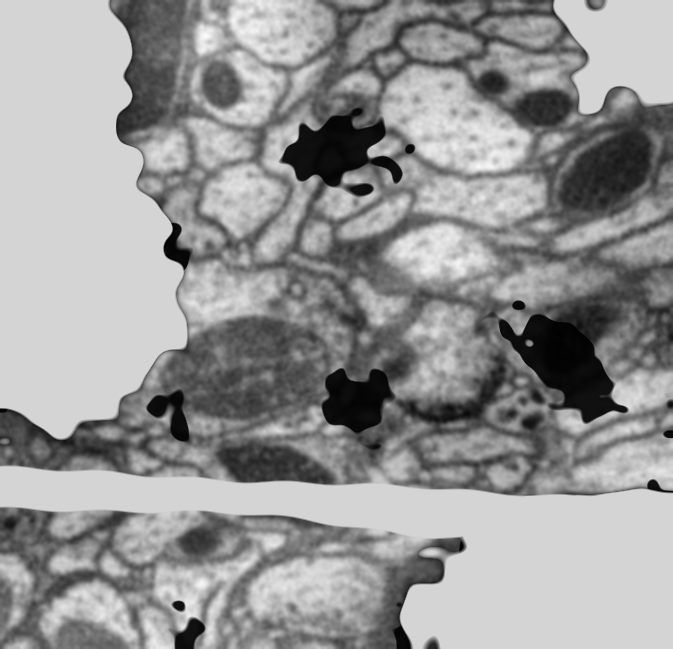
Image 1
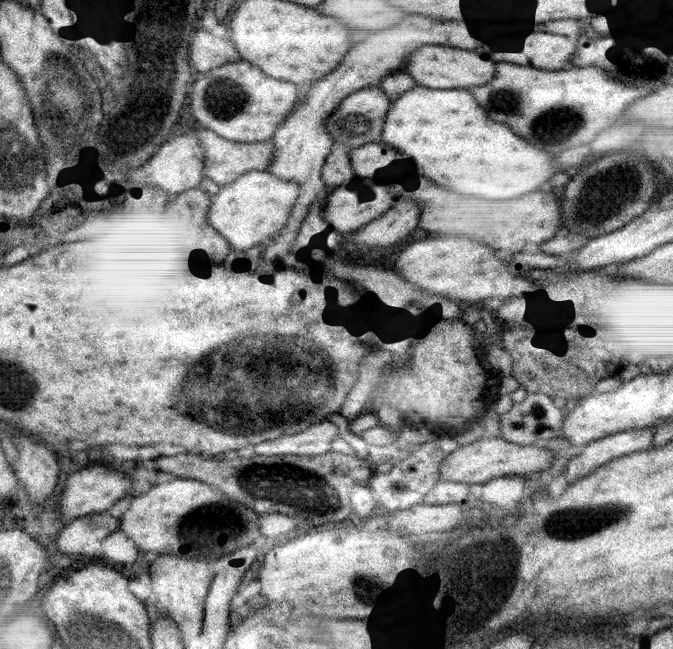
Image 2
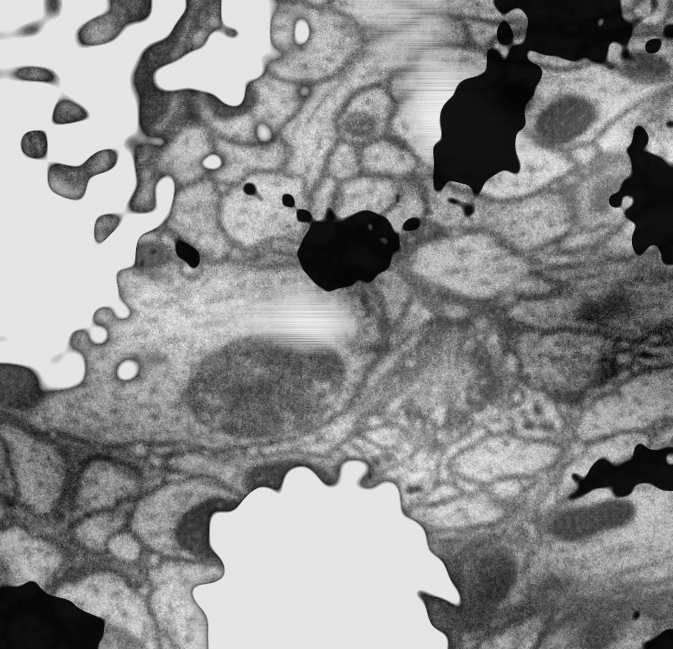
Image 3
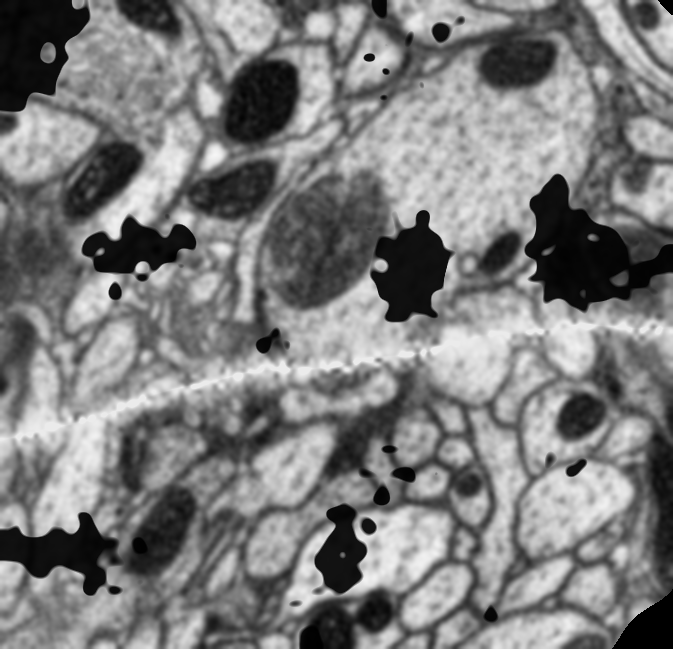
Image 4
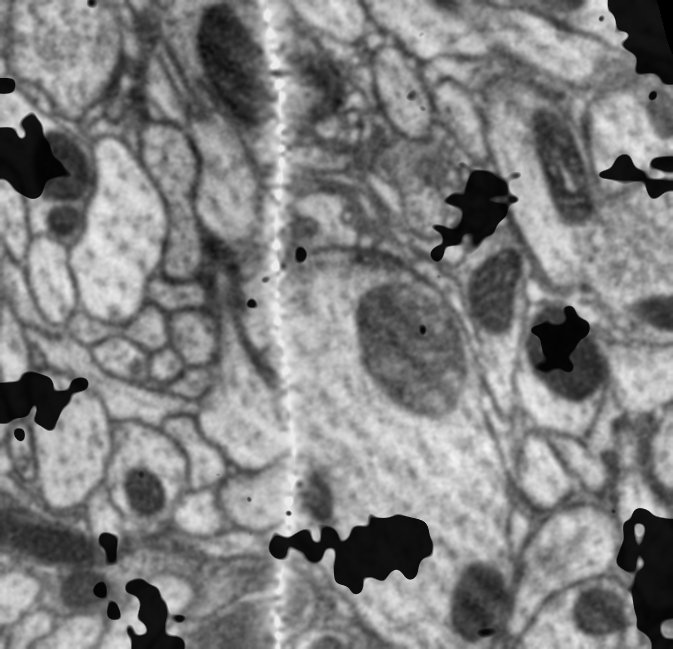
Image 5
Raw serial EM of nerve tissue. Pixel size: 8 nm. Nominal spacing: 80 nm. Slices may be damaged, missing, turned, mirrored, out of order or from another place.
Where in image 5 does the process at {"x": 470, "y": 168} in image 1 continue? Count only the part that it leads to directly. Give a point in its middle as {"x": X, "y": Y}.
{"x": 127, "y": 223}

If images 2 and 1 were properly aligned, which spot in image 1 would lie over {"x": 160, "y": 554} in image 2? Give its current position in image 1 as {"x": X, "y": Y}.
{"x": 160, "y": 569}

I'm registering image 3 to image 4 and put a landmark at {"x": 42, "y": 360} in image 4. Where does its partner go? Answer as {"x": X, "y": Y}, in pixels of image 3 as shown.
{"x": 562, "y": 499}

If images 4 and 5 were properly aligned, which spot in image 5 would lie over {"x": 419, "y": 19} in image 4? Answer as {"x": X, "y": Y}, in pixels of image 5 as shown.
{"x": 565, "y": 539}

